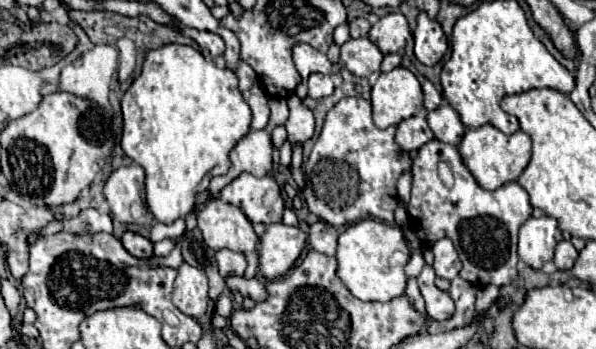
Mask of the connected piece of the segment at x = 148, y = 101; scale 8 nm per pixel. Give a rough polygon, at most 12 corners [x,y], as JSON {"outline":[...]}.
{"outline":[[199,50],[147,52],[121,148],[161,224],[249,132],[237,76]]}

